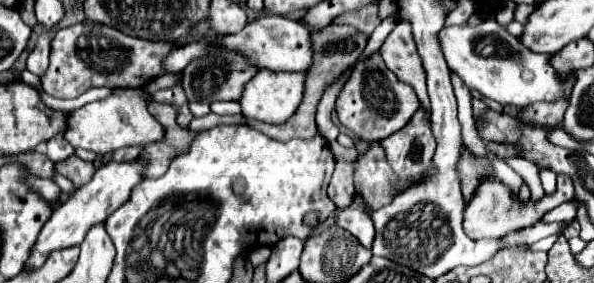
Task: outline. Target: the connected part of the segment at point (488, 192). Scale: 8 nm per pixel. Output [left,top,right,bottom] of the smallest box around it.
[464,174,574,240]

